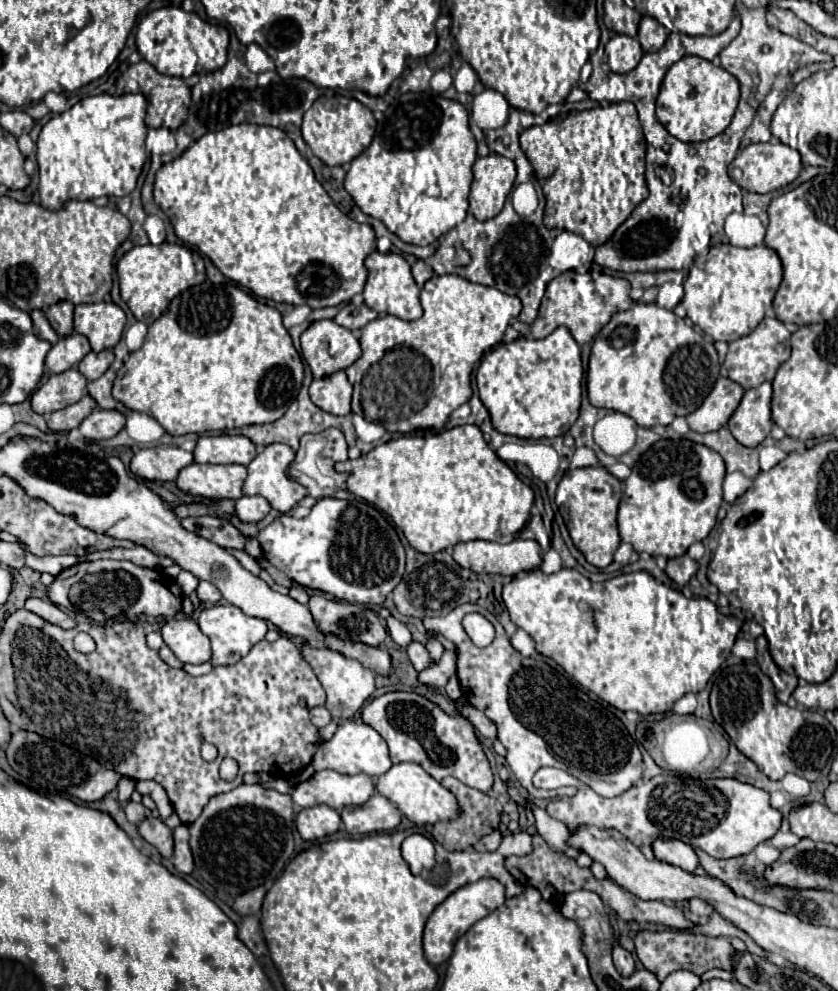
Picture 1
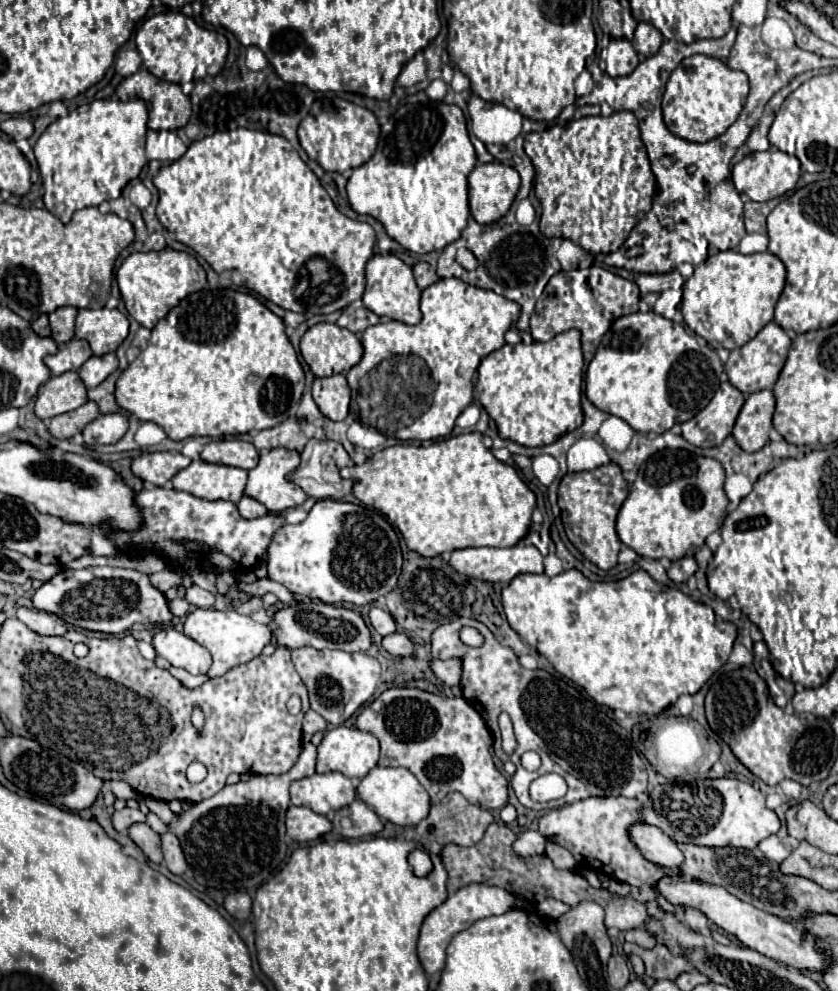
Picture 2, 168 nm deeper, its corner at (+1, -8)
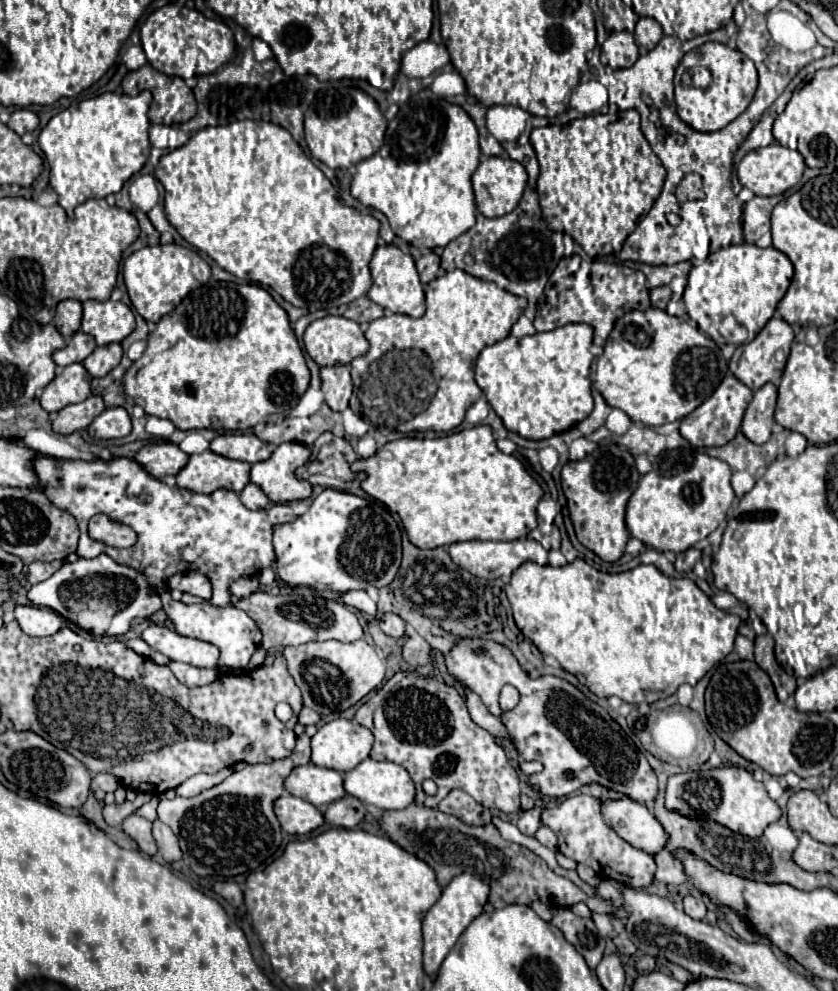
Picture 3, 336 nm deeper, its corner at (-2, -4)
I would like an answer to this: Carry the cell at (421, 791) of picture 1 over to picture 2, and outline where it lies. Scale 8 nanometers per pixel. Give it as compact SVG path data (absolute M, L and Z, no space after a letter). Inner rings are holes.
M373 767L357 785L357 797L375 809L381 819L387 819L395 825L417 825L429 813L429 795L405 767Z

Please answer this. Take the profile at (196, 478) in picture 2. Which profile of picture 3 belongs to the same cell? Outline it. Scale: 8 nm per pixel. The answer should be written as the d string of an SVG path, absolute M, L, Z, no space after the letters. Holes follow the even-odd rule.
M210 449L190 455L188 465L176 475L176 485L196 493L230 489L240 493L250 481L250 465L212 453Z

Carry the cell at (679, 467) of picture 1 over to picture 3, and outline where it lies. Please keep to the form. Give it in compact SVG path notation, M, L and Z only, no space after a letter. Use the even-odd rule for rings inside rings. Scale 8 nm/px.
M674 449L664 451L658 455L658 459L652 461L652 471L642 475L638 481L636 491L632 493L628 507L626 507L626 527L630 535L638 541L642 541L646 547L652 547L656 551L674 551L682 553L696 545L698 541L706 539L708 533L712 533L724 519L726 511L730 509L734 501L734 491L730 487L732 471L722 463L720 459L714 459L706 453L700 453L696 449Z

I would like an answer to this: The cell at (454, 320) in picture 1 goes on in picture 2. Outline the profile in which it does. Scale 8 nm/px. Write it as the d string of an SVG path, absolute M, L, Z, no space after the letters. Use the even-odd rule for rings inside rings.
M451 277L439 279L423 291L421 323L411 327L399 321L387 321L367 327L361 335L361 343L365 349L363 359L347 373L349 383L359 385L355 401L359 405L361 423L375 427L387 437L397 437L403 441L447 437L455 427L455 419L473 401L473 375L481 359L505 345L505 341L501 343L501 339L511 323L517 323L520 311L519 304L505 299L503 295L497 295L495 291L485 291Z

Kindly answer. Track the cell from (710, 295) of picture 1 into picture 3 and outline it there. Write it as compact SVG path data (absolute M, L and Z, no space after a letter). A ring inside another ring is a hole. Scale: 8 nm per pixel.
M748 243L730 245L710 253L704 263L692 267L684 289L686 311L690 319L696 321L698 327L718 345L724 343L718 333L718 325L726 315L734 315L736 321L748 331L748 337L754 339L774 315L778 301L784 297L792 281L792 273L794 269L790 259L774 247L754 247Z

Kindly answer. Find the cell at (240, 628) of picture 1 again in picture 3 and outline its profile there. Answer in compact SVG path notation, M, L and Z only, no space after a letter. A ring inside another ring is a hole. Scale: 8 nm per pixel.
M162 591L160 599L164 605L164 611L168 613L170 621L174 623L180 635L208 641L220 649L220 667L244 669L252 653L256 651L256 647L262 643L262 631L258 629L254 619L250 619L250 615L246 615L236 607L214 607L208 601L198 605L184 605L182 601L174 601L170 597L170 591Z

